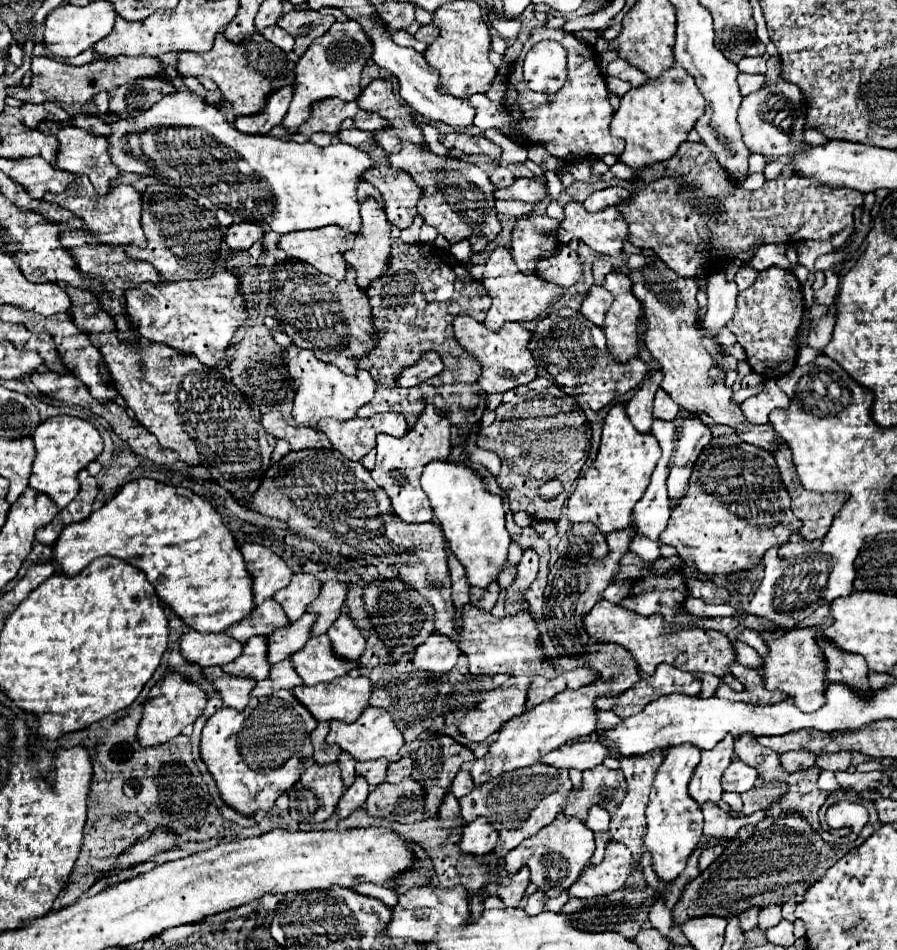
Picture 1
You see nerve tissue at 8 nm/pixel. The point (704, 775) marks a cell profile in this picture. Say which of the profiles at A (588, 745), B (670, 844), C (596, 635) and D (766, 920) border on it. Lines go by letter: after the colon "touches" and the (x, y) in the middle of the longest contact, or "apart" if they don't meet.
A: apart
B: touches (690, 780)
C: apart
D: apart

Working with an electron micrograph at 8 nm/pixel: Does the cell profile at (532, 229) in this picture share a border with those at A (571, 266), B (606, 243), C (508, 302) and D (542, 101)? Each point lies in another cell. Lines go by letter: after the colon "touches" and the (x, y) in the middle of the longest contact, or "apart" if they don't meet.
A: touches (544, 255)
B: touches (556, 232)
C: touches (517, 265)
D: apart

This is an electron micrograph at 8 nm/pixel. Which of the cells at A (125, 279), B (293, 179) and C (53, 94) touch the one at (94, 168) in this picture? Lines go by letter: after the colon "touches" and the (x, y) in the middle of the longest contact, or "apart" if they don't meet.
A: apart
B: touches (110, 156)
C: apart

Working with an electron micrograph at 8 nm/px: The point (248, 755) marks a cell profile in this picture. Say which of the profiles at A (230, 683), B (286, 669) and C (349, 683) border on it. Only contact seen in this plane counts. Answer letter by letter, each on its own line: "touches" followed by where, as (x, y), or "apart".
A: touches (235, 708)
B: touches (273, 693)
C: touches (304, 706)

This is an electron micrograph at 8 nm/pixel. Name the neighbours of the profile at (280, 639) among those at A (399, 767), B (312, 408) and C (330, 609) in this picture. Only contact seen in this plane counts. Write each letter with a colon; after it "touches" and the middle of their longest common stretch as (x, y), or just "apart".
A: apart
B: apart
C: touches (315, 620)

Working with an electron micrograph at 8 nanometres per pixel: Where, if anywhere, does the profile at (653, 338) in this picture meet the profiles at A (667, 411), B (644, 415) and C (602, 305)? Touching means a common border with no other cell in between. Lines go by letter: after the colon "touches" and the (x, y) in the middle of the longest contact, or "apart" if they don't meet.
A: touches (670, 396)
B: touches (662, 378)
C: apart

